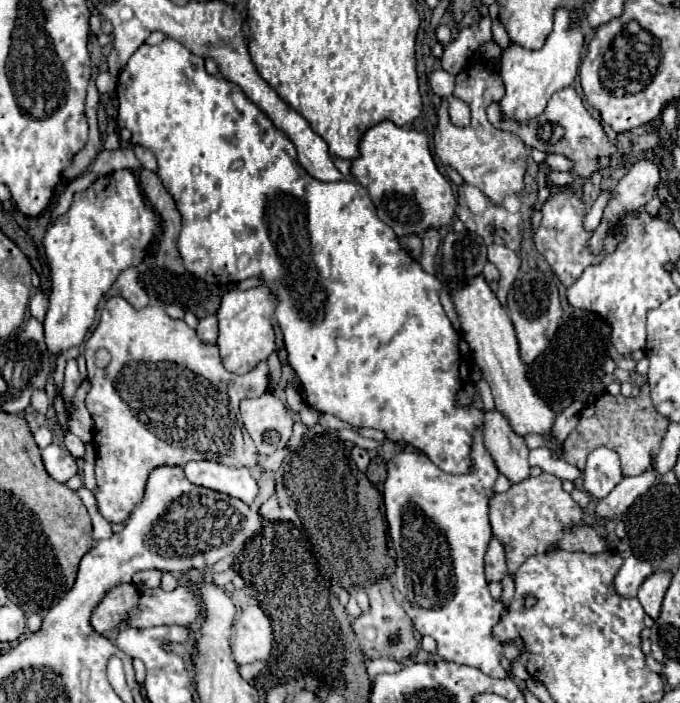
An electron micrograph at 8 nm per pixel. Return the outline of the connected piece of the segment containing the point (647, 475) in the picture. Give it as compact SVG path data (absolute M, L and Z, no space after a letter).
M650 468L640 476L624 476L624 480L606 496L598 502L596 506L596 516L608 520L624 514L634 500L644 494L652 484L656 482L656 470Z

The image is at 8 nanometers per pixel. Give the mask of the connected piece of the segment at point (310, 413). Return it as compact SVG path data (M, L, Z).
M305 405L300 411L300 418L304 425L307 427L313 427L318 423L320 413Z

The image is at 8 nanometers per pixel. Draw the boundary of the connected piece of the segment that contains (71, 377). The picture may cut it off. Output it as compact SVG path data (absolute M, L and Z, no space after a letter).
M68 360L66 364L66 372L64 372L64 388L62 388L62 396L64 396L64 402L66 402L66 408L70 406L70 400L74 398L78 386L80 386L80 374L78 374L78 366L76 366L76 360Z

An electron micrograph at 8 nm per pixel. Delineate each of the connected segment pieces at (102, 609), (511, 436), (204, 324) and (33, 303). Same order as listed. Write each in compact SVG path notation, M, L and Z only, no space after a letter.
M120 584L108 590L108 594L104 594L104 598L96 604L96 610L92 610L92 628L98 634L118 628L126 620L128 612L138 606L138 596L140 594L134 584Z
M484 410L484 444L490 450L498 470L510 478L510 482L522 482L530 476L528 446L524 436L516 434L498 410Z
M216 316L202 318L200 324L198 324L198 328L196 328L196 332L198 332L198 338L204 344L214 344L216 338L218 338L218 320L216 320Z
M36 292L30 298L30 314L42 322L46 316L46 308L48 308L48 296L44 292Z

